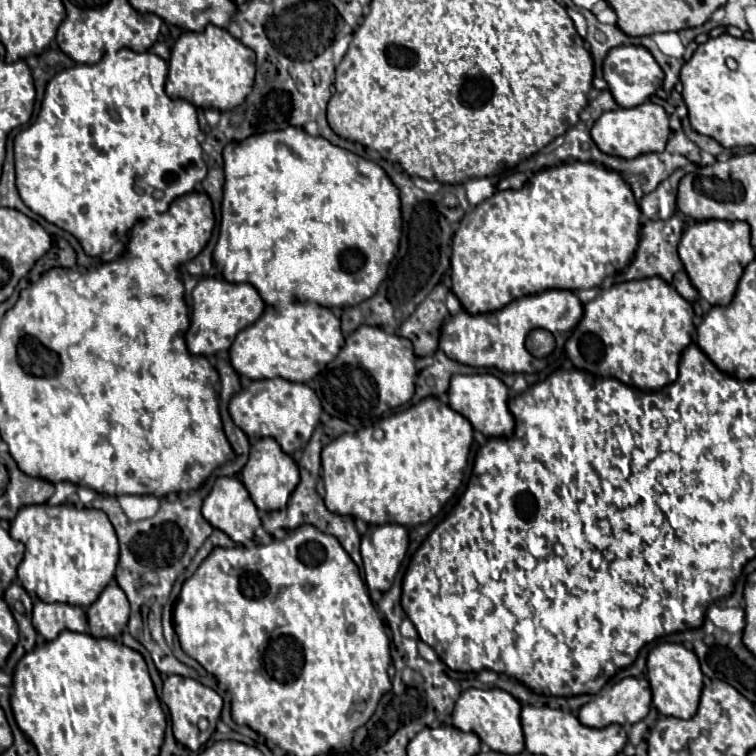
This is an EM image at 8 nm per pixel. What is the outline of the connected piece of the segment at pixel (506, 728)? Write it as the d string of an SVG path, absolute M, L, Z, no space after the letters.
M469 688L455 702L453 726L461 732L477 734L481 738L481 742L487 744L495 752L521 754L525 750L525 740L523 740L519 712L521 712L521 704L505 690L499 690L499 688L489 688L489 690Z

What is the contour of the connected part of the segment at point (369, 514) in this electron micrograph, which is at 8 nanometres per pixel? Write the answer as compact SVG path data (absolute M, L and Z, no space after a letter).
M425 398L419 404L385 418L381 428L385 432L383 440L375 440L371 436L371 428L361 428L355 434L341 434L323 448L321 468L325 506L335 514L359 518L367 524L403 524L407 528L425 524L457 492L463 480L463 470L473 442L473 426L437 398Z

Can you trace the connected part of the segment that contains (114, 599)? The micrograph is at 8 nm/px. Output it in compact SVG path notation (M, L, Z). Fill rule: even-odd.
M111 582L99 598L87 608L89 632L97 638L115 638L123 632L129 620L129 602L125 592Z

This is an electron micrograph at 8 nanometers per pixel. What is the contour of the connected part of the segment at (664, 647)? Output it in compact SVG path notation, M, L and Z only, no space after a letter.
M661 642L647 656L647 680L653 692L653 704L663 716L675 718L691 718L697 712L701 688L703 688L703 672L699 668L699 660L695 652L687 650L681 644Z

